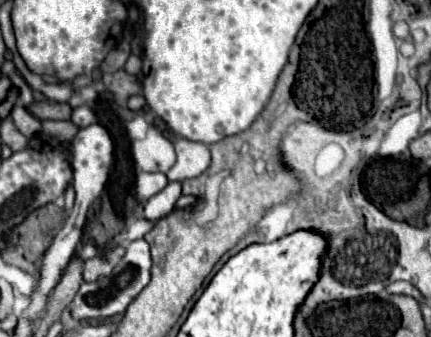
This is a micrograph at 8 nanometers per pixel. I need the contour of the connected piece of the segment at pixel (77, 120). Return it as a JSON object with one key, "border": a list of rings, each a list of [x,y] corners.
{"border":[[[78,106],[76,110],[72,110],[72,118],[70,118],[78,128],[86,128],[90,124],[96,122],[96,116],[94,112],[88,108],[88,106]]]}

